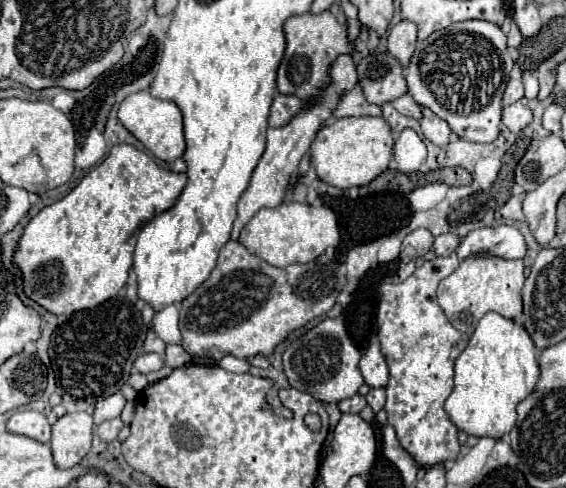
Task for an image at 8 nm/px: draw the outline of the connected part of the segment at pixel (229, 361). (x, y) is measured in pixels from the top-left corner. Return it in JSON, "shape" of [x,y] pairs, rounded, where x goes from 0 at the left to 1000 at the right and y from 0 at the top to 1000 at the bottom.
{"shape":[[[399,725],[389,742],[385,742],[389,754],[403,758],[403,762],[438,762],[442,754],[442,742],[438,738],[428,738],[428,734],[417,734],[417,730],[406,730]]]}

